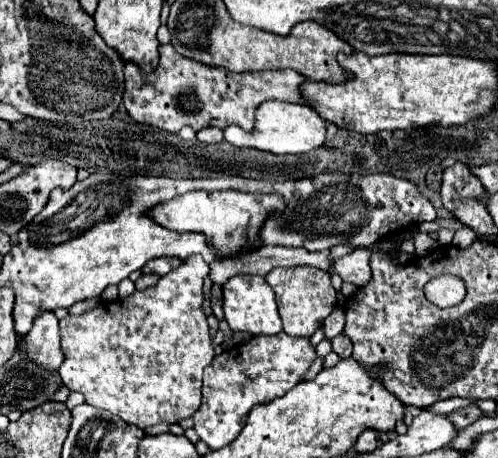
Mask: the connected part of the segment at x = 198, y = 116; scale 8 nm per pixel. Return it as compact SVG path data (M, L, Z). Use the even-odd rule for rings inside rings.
M171 44L159 46L159 66L151 74L139 72L135 64L125 64L125 90L123 104L127 114L145 126L153 126L165 132L179 132L183 126L191 126L195 132L207 126L225 130L235 124L243 130L251 130L255 124L255 110L265 100L285 100L305 104L299 84L305 82L295 70L263 70L263 72L229 72L225 68L199 64L173 50Z

